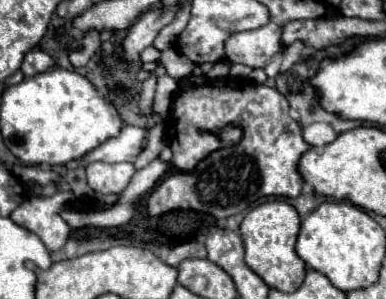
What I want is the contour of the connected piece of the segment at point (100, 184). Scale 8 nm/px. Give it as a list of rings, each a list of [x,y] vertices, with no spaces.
[[[92,162],[86,166],[88,186],[94,192],[102,194],[120,194],[128,186],[136,168],[130,162],[108,164],[108,162]]]

